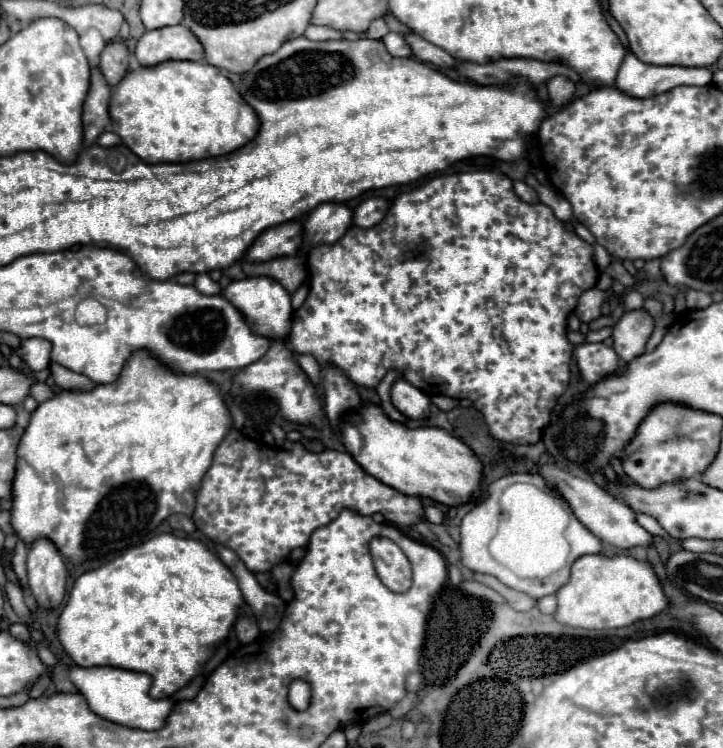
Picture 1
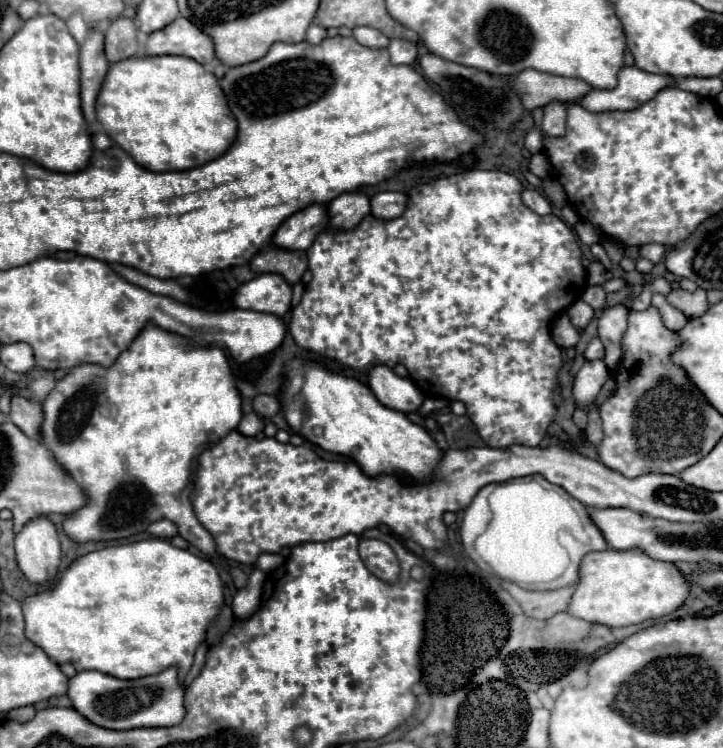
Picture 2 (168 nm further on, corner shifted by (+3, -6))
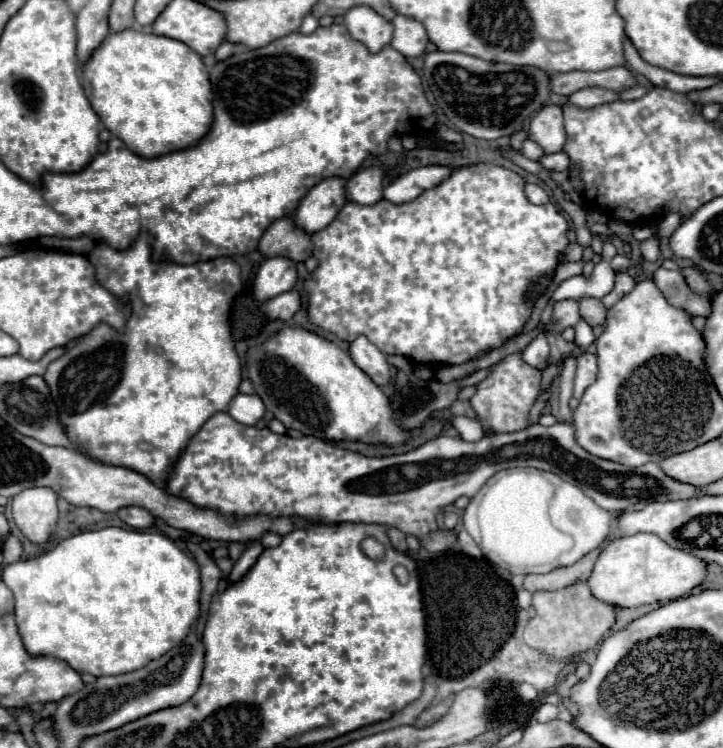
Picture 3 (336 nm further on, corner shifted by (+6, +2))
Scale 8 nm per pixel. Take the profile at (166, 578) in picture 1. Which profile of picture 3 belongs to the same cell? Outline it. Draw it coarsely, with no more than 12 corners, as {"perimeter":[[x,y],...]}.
{"perimeter":[[162,533],[60,541],[2,573],[28,653],[94,677],[166,655],[200,567]]}

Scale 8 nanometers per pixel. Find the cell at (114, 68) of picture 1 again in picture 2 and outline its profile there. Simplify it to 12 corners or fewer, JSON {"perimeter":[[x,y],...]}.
{"perimeter":[[129,17],[109,21],[109,63],[137,55],[137,27]]}

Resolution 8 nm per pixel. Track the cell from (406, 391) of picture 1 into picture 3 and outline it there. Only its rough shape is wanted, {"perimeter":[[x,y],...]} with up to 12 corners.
{"perimeter":[[366,337],[350,357],[378,387],[392,381],[386,355]]}

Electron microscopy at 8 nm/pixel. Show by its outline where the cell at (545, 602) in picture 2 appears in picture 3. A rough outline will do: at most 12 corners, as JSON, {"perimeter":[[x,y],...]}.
{"perimeter":[[600,549],[572,567],[546,575],[526,575],[522,587],[530,593],[560,591],[590,577]]}

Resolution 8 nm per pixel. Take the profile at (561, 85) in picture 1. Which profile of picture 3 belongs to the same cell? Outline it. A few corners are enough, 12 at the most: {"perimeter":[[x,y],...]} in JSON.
{"perimeter":[[560,105],[542,107],[530,121],[530,139],[544,153],[564,147]]}

